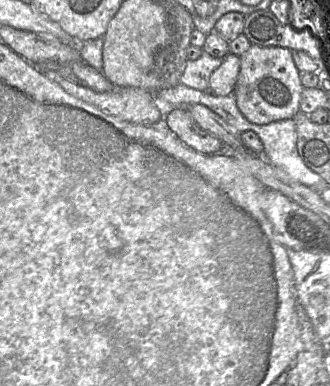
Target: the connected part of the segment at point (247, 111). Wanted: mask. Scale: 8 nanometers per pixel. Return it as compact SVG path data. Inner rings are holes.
M252 44L240 55L240 71L234 94L237 107L250 122L262 125L293 118L300 111L303 89L301 73L294 63L290 49Z

